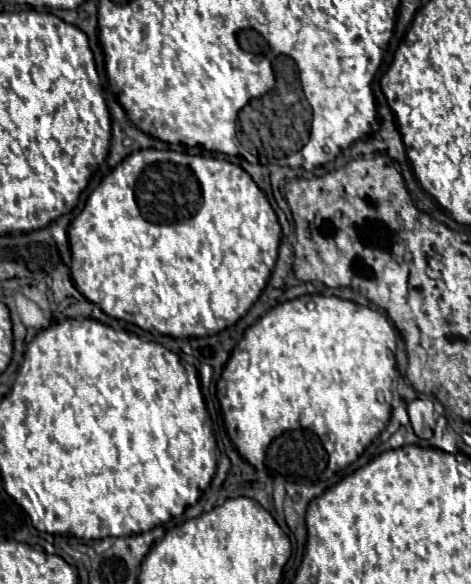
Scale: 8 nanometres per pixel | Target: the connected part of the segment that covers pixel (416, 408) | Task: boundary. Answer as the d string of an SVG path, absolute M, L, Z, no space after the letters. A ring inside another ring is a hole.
M417 398L408 404L407 412L414 433L420 439L428 439L435 424L433 401Z

